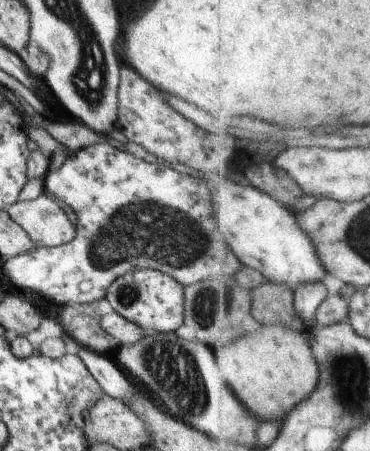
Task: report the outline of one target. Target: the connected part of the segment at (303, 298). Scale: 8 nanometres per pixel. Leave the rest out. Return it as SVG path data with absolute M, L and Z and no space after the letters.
M322 283L300 285L294 294L294 310L309 325L309 331L317 326L316 313L319 306L328 298L327 288Z

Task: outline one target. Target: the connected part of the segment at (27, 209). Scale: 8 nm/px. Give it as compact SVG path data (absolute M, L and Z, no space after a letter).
M42 192L32 200L17 201L5 210L39 247L57 247L74 238L74 225L59 204Z

